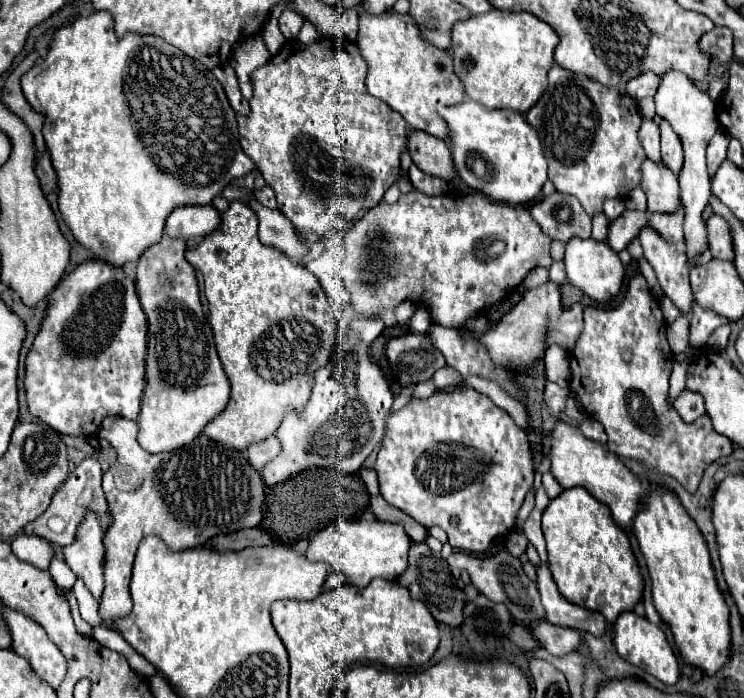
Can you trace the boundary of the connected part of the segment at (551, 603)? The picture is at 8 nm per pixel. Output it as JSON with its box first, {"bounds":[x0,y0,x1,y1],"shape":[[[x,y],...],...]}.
{"bounds":[537,565,607,637],"shape":[[[541,565],[537,569],[537,577],[539,577],[537,587],[541,593],[541,601],[543,601],[543,607],[547,611],[549,623],[559,625],[559,627],[571,627],[571,629],[577,629],[583,633],[591,633],[595,637],[601,637],[605,633],[607,621],[603,619],[603,615],[601,615],[601,625],[599,625],[599,621],[597,621],[599,613],[593,613],[593,611],[587,611],[585,607],[569,603],[559,593],[559,589],[551,577],[549,567]]]}

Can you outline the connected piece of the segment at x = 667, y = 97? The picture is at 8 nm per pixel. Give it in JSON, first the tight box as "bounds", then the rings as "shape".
{"bounds":[655,71,719,267],"shape":[[[671,71],[663,75],[661,87],[655,95],[655,109],[657,115],[661,115],[669,125],[675,129],[675,133],[681,137],[683,149],[685,149],[685,165],[679,173],[679,199],[681,207],[685,211],[683,221],[683,233],[685,233],[685,245],[687,245],[687,261],[689,267],[695,265],[695,259],[707,249],[707,229],[703,221],[703,209],[711,195],[711,179],[705,165],[705,149],[715,131],[719,129],[719,121],[715,119],[715,103],[709,99],[709,95],[693,85],[693,81],[687,79],[687,75],[679,71]]]}

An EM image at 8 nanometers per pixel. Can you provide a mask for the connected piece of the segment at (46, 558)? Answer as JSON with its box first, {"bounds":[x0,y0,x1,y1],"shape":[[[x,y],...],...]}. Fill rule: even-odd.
{"bounds":[11,539,55,569],"shape":[[[17,539],[17,543],[11,547],[19,559],[23,559],[39,569],[47,569],[51,559],[55,557],[53,547],[45,539]]]}

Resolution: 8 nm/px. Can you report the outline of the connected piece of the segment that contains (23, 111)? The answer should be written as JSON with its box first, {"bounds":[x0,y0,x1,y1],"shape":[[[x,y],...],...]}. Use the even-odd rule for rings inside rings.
{"bounds":[1,51,47,153],"shape":[[[33,51],[33,53],[29,53],[29,55],[11,71],[11,75],[7,77],[5,87],[3,87],[3,91],[1,91],[1,99],[3,99],[3,103],[5,103],[17,117],[21,117],[21,119],[27,123],[27,127],[31,129],[31,133],[33,133],[33,137],[35,137],[37,149],[39,149],[41,153],[45,153],[47,147],[45,147],[45,141],[43,141],[43,135],[41,135],[41,127],[43,127],[45,115],[43,115],[43,113],[37,113],[37,111],[27,103],[27,99],[25,99],[25,95],[23,95],[23,91],[21,91],[21,85],[19,85],[21,75],[27,73],[39,59],[41,59],[41,55],[39,55],[37,51]]]}

